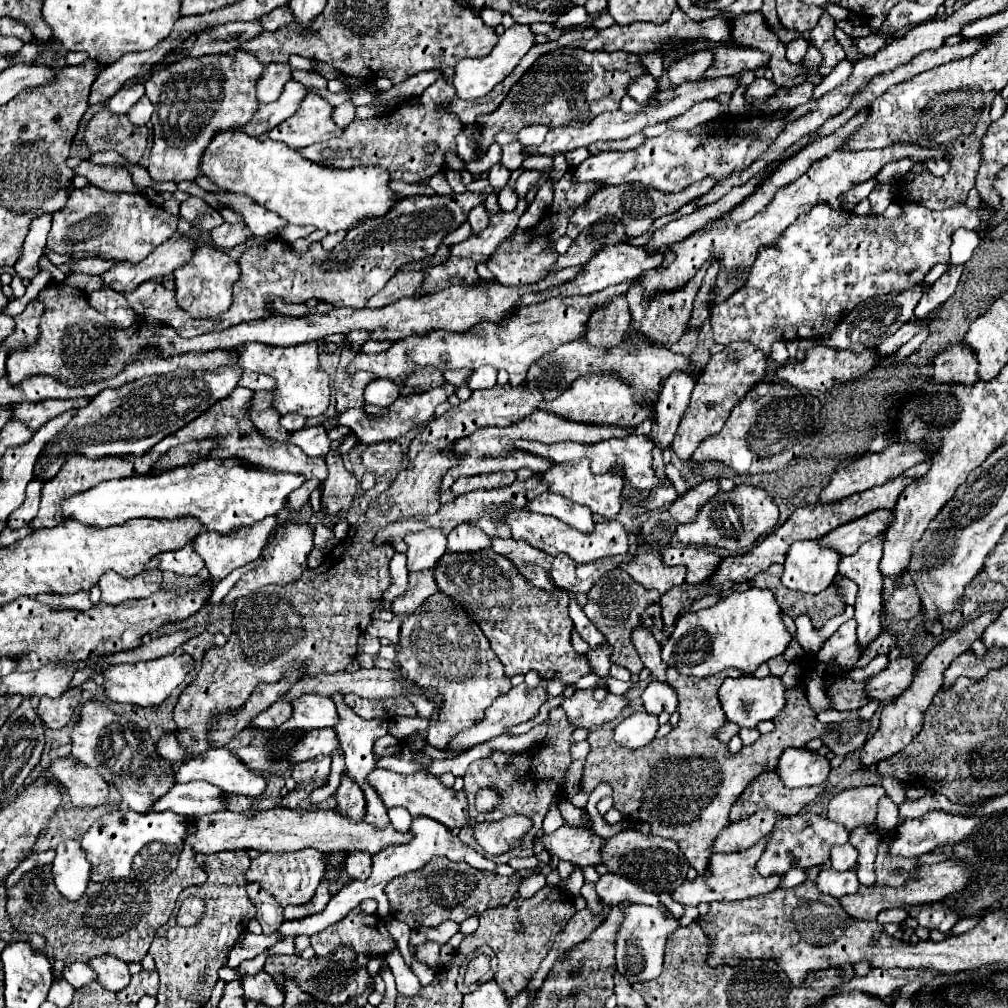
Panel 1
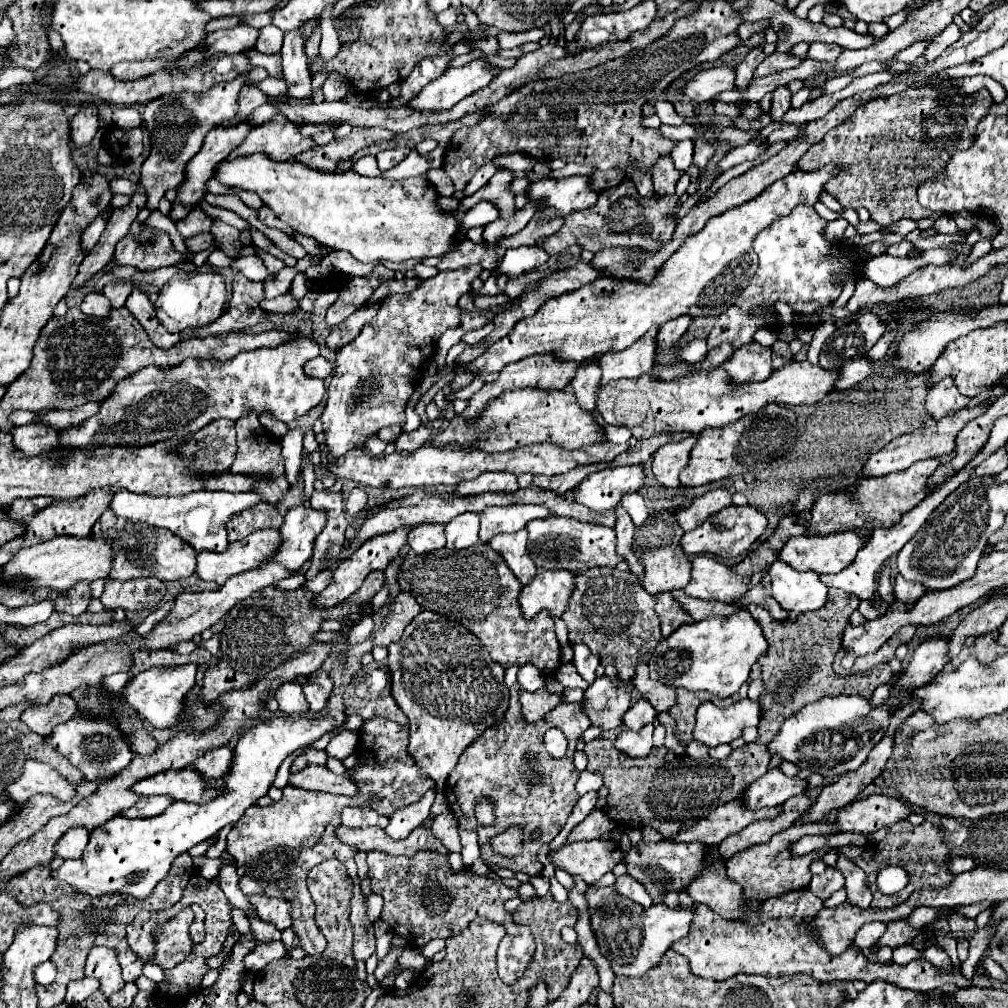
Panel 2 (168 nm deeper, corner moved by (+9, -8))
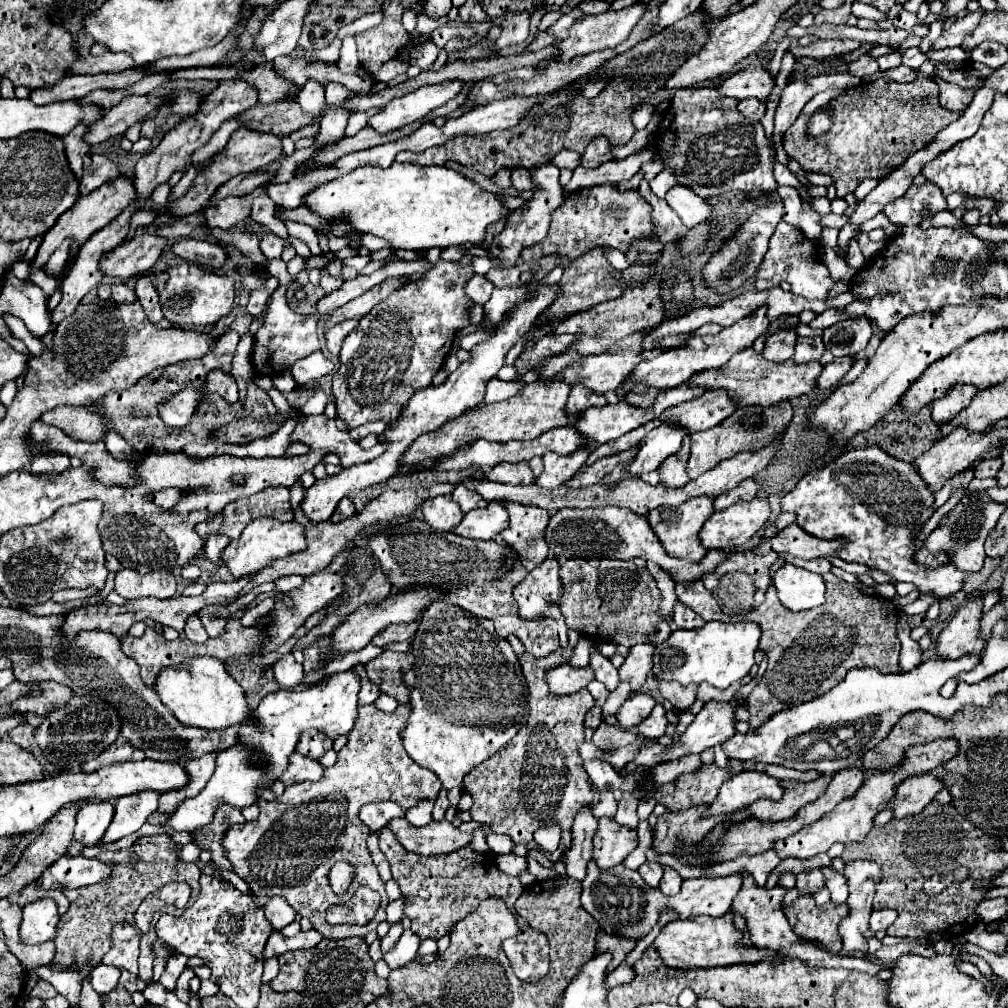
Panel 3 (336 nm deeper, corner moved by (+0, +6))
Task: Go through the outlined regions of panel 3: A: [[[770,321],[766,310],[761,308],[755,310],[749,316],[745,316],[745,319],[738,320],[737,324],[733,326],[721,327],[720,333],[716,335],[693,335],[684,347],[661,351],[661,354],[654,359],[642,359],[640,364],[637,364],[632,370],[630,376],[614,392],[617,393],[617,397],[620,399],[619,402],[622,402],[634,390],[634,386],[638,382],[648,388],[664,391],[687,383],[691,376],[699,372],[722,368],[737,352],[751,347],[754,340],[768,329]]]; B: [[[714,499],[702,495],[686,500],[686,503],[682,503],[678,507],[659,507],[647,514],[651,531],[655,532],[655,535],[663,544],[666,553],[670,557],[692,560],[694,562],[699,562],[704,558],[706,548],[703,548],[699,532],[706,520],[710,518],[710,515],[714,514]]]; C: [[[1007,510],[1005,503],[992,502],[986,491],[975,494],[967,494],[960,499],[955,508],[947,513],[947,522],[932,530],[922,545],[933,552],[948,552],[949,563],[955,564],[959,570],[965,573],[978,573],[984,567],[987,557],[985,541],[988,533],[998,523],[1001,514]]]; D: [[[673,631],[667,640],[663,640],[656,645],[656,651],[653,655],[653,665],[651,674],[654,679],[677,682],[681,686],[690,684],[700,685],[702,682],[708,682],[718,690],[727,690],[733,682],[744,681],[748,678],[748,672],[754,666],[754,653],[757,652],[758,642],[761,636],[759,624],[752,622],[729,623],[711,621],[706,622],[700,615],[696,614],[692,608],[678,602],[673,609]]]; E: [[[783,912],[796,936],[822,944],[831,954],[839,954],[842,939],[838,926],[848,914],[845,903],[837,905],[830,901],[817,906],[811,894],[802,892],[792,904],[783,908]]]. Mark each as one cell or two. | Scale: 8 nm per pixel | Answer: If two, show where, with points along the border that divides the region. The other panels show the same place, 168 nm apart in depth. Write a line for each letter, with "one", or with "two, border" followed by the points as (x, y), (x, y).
A: one
B: one
C: one
D: two, border (706, 623), (696, 629), (673, 628)
E: one

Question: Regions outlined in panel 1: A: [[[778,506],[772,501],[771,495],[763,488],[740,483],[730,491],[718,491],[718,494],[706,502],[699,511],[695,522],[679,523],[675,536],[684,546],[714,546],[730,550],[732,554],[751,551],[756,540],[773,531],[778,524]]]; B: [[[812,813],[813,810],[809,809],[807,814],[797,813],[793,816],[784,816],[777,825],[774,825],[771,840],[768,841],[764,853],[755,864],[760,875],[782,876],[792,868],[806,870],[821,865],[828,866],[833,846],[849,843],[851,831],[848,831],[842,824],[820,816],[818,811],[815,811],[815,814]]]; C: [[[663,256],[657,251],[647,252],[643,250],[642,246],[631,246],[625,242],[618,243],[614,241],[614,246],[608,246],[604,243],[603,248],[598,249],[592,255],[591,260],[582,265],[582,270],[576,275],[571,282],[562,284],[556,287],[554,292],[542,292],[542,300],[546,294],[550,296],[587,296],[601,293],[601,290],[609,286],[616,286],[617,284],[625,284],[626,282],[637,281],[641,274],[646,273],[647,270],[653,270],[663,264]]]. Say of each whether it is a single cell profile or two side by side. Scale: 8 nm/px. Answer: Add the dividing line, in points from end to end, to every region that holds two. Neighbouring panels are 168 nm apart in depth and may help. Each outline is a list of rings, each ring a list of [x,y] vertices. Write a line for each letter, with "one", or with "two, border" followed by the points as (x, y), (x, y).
A: one
B: one
C: one

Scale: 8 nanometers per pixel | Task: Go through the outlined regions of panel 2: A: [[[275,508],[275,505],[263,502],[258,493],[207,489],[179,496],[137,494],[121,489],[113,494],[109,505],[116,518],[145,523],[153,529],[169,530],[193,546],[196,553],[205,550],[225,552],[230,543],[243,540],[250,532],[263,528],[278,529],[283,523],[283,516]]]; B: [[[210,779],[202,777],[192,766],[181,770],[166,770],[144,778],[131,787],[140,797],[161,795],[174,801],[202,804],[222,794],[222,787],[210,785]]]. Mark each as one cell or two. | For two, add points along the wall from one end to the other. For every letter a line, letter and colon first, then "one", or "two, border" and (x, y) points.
A: two, border (261, 501), (253, 507), (245, 509), (228, 524), (227, 537), (229, 543)
B: one

